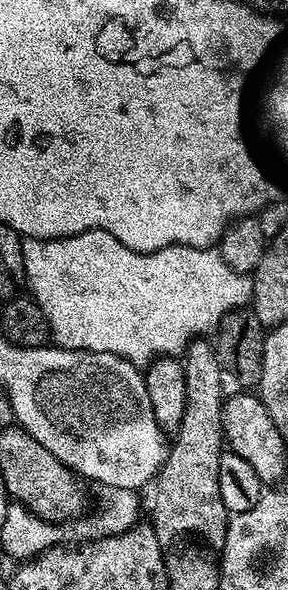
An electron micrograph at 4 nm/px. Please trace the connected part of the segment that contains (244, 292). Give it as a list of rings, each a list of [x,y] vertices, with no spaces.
[[[102,229],[83,231],[74,237],[60,237],[50,241],[40,241],[34,237],[22,240],[23,267],[25,268],[24,284],[29,284],[28,292],[32,300],[43,311],[43,315],[49,324],[51,341],[54,346],[62,349],[89,349],[92,353],[113,353],[116,357],[122,357],[132,365],[144,367],[157,357],[177,357],[184,354],[186,347],[195,339],[204,338],[212,334],[221,324],[223,315],[227,315],[232,309],[239,309],[250,304],[253,296],[253,282],[244,273],[236,273],[223,263],[220,252],[216,248],[196,249],[186,245],[168,245],[154,253],[136,253],[131,247],[123,247],[115,235],[111,235]]]

